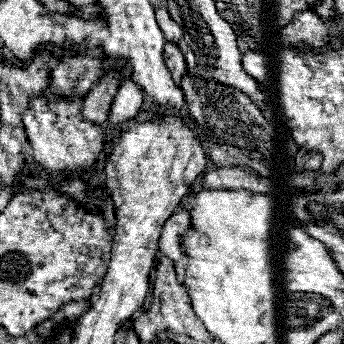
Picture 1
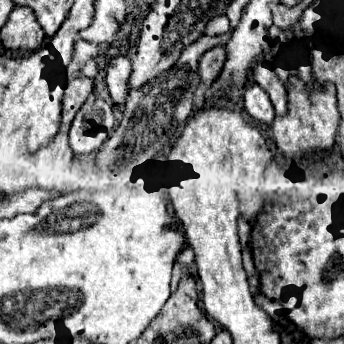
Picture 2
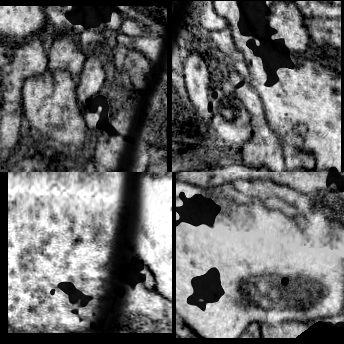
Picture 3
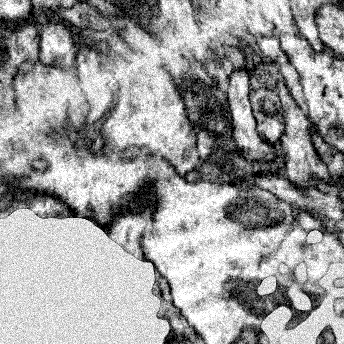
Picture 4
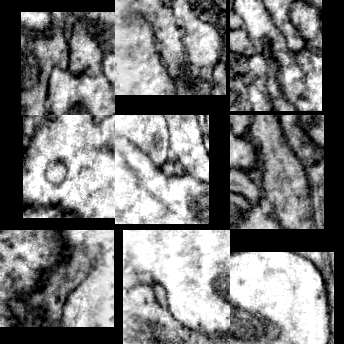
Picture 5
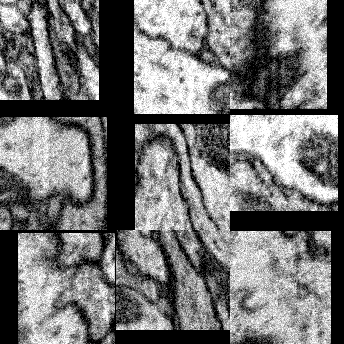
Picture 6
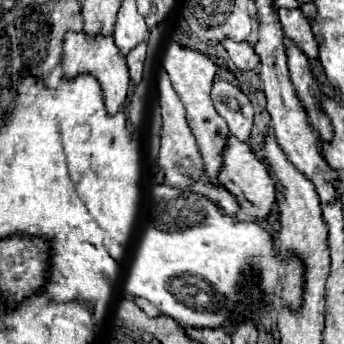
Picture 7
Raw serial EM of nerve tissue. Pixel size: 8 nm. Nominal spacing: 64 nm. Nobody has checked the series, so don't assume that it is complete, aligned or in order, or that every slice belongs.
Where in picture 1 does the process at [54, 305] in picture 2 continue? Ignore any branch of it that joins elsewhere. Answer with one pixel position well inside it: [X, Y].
[259, 255]

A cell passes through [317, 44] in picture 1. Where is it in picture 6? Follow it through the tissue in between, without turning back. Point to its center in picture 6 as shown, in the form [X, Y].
[69, 0]

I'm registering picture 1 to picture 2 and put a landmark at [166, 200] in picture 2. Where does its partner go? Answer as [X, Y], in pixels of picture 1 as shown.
[186, 199]

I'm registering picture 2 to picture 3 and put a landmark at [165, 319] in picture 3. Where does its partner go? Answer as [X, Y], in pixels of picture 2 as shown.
[166, 329]

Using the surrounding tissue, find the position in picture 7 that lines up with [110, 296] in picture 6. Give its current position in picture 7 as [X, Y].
[121, 79]

